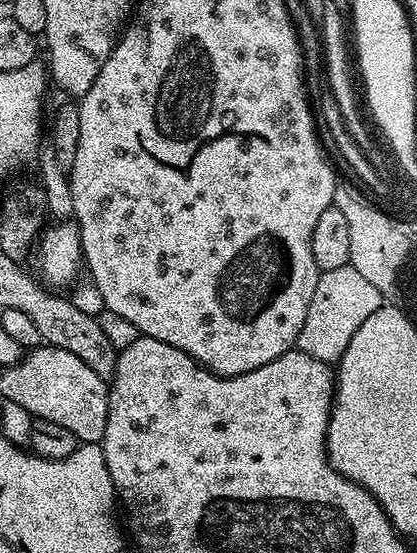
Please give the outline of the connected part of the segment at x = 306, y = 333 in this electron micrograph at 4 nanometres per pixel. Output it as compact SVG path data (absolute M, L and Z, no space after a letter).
M350 265L322 272L317 281L317 290L313 293L313 301L309 301L309 313L305 313L305 325L301 325L298 350L309 353L309 357L322 363L338 364L345 349L349 349L349 341L353 341L353 333L357 333L363 322L377 313L384 303L385 296Z

